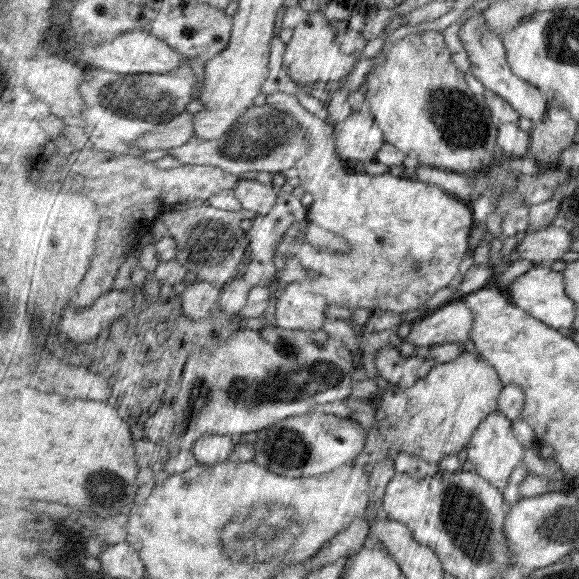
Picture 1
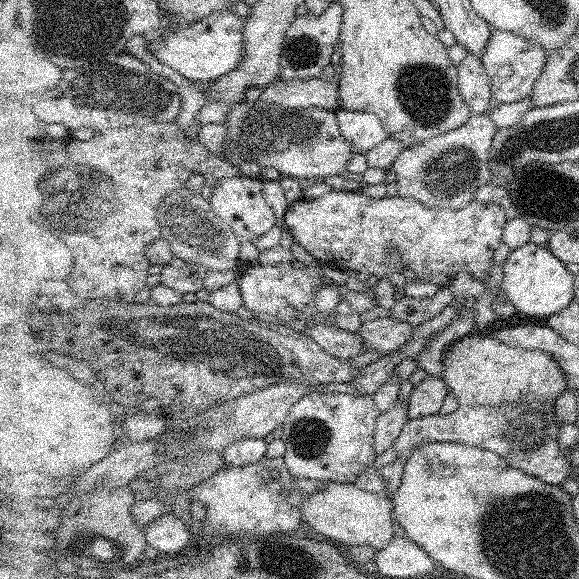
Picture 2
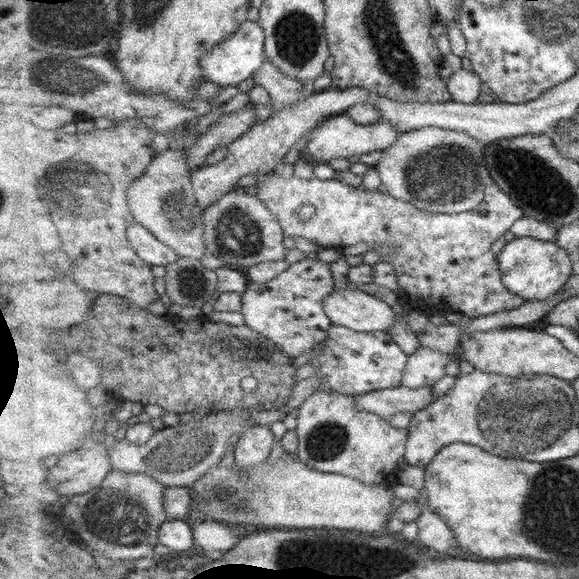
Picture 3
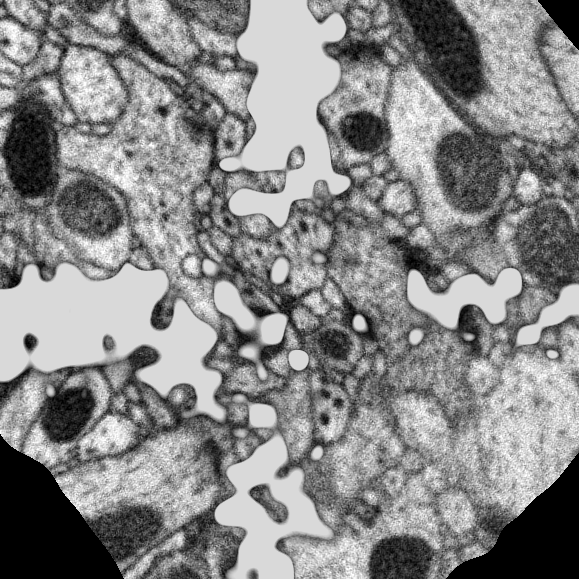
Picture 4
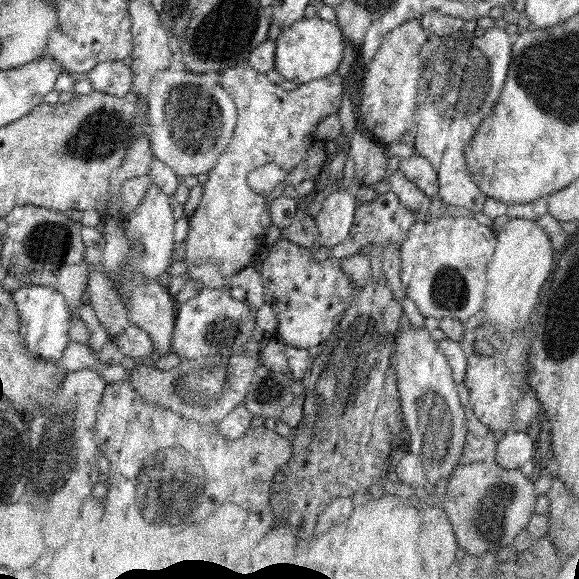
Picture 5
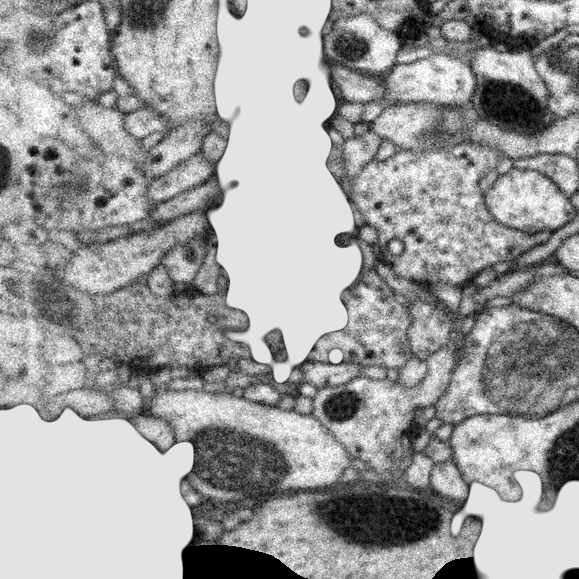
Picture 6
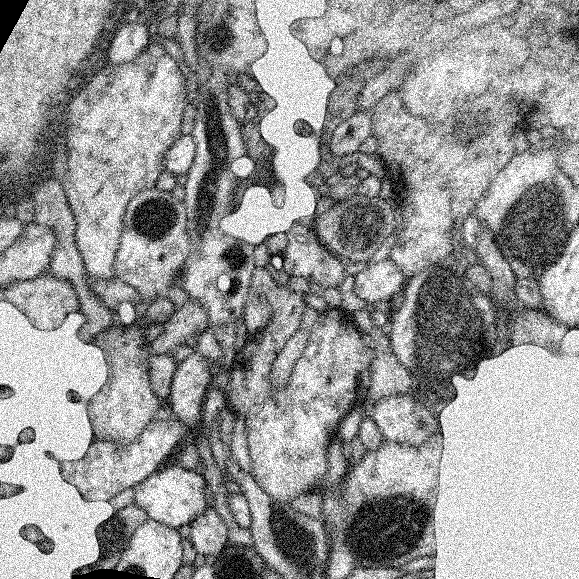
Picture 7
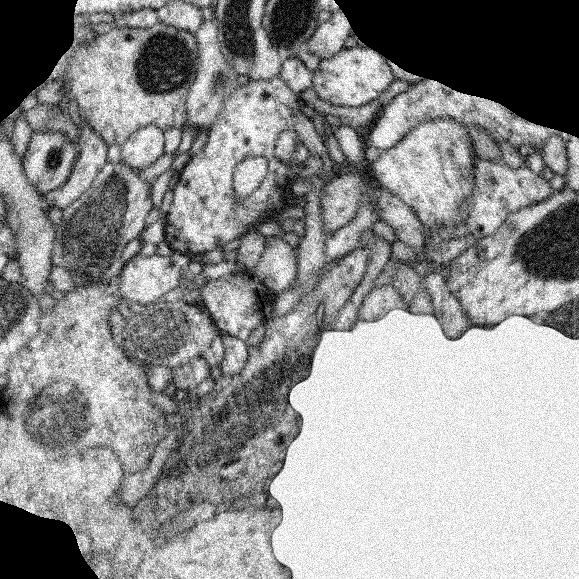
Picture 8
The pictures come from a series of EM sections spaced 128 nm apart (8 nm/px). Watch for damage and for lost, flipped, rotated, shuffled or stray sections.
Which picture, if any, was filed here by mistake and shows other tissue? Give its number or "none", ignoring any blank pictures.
none

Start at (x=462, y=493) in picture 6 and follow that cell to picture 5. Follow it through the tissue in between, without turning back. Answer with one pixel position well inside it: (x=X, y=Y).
(x=574, y=202)

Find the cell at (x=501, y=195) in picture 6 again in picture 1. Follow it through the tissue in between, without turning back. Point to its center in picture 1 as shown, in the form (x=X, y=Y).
(x=538, y=289)

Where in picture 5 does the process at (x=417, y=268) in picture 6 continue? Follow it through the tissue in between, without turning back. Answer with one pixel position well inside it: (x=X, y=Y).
(x=230, y=226)

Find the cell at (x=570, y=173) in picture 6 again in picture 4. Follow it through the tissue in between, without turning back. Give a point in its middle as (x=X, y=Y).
(x=47, y=90)

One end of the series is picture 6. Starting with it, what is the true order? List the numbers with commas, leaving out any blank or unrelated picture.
6, 4, 3, 5, 2, 8, 7, 1

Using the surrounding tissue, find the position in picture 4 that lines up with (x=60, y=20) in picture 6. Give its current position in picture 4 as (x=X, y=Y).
(x=213, y=570)

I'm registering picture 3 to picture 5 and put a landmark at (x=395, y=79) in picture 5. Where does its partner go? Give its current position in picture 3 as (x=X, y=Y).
(x=509, y=360)

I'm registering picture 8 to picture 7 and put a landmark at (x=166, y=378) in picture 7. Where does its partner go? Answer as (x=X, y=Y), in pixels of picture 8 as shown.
(x=374, y=198)

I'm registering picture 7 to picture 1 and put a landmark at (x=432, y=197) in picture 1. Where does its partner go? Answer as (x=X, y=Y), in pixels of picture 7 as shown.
(x=308, y=460)

